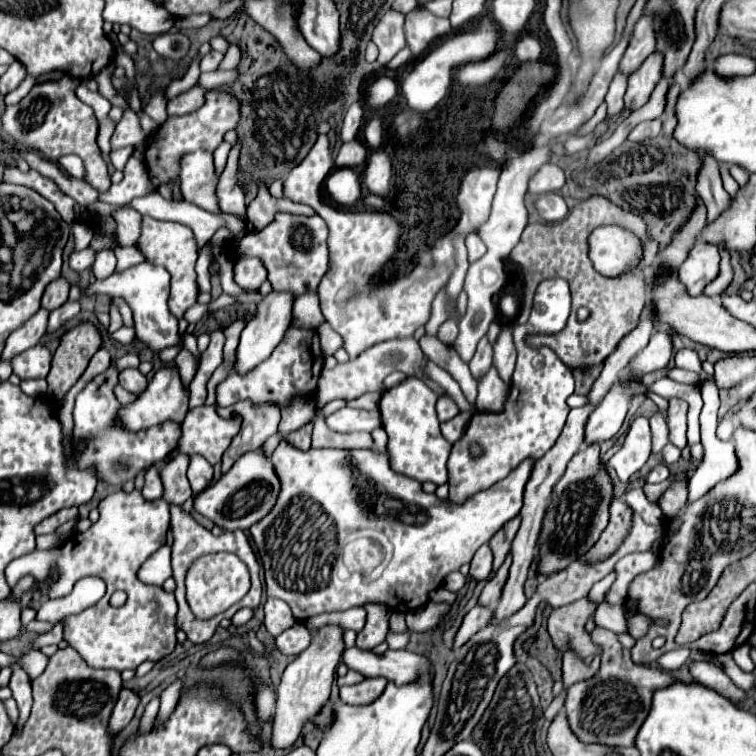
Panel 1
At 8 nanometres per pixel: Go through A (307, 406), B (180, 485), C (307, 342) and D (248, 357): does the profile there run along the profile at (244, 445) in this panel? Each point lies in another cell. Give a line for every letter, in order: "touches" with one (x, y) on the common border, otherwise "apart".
A: touches (279, 421)
B: apart
C: touches (252, 403)
D: apart

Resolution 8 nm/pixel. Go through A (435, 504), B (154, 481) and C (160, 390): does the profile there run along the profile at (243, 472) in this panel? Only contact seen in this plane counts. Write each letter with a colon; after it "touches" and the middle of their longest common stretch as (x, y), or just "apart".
A: touches (276, 496)
B: apart
C: apart

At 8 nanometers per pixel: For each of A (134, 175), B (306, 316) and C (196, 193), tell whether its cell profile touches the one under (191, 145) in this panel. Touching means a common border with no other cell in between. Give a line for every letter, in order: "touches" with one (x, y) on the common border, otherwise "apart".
A: touches (147, 176)
B: apart
C: touches (179, 167)

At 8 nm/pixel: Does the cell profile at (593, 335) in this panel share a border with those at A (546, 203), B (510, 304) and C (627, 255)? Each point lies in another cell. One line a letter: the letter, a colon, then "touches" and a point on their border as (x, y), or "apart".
A: touches (555, 221)
B: touches (518, 307)
C: touches (625, 228)

